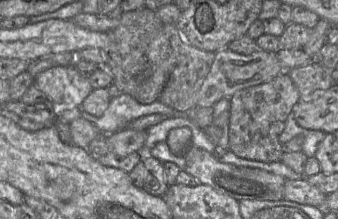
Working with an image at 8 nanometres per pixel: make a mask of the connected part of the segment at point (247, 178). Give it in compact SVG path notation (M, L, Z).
M194 145L183 155L186 161L185 171L195 177L199 183L208 185L217 192L228 195L238 202L241 200L280 200L283 199L286 179L269 171L240 167L221 162L213 154Z

